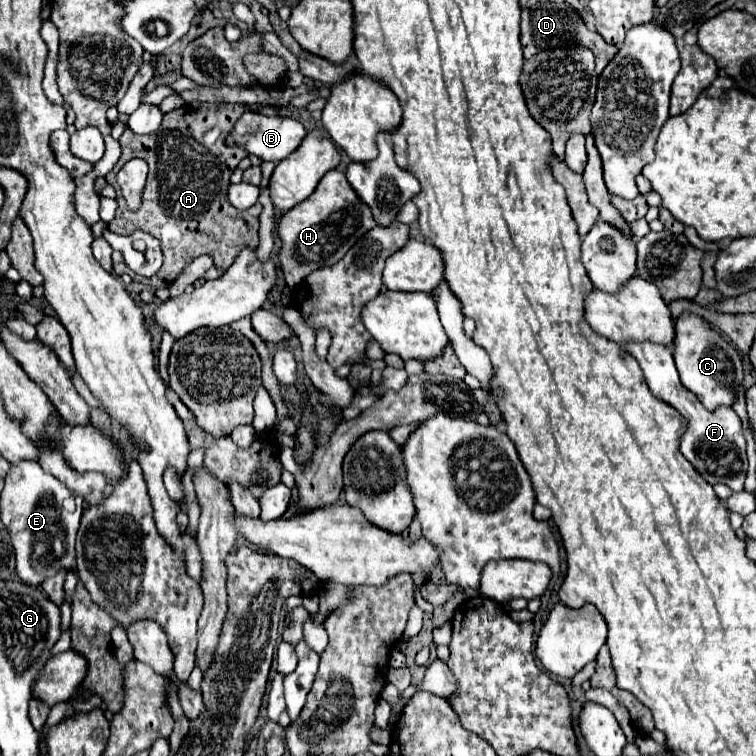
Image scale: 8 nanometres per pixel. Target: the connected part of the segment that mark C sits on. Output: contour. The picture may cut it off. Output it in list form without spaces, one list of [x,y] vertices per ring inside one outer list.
[[[683,314],[675,322],[675,332],[673,356],[685,388],[691,390],[707,410],[733,406],[743,384],[743,366],[737,350],[733,350],[733,344],[729,344],[725,338],[721,338],[721,334],[709,328],[705,320],[693,314]]]

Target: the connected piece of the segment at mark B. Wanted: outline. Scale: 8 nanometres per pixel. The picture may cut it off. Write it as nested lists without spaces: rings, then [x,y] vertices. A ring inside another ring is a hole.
[[[245,112],[235,128],[231,130],[227,144],[233,146],[243,146],[249,154],[257,156],[259,160],[267,160],[267,162],[281,162],[283,158],[287,158],[305,138],[307,130],[303,128],[301,122],[297,122],[295,118],[281,118],[281,116],[265,116],[265,114],[255,114],[255,112]]]

